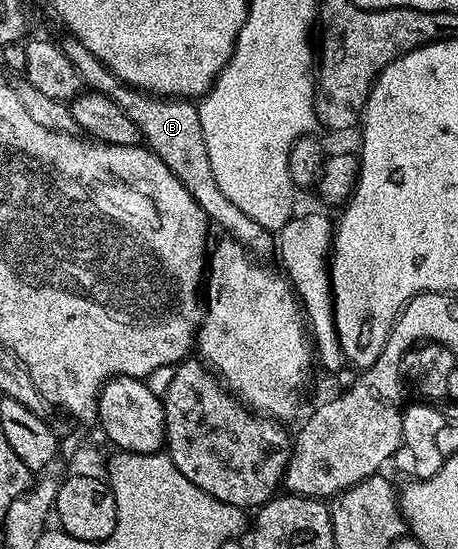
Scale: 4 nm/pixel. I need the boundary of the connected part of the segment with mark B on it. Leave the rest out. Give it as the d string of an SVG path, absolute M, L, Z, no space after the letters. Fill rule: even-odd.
M66 34L63 37L63 40L60 40L62 52L68 58L68 62L76 66L76 74L80 74L83 85L112 98L112 102L116 102L116 106L124 109L128 118L136 122L139 137L144 141L145 147L155 152L160 162L164 162L164 166L168 166L168 170L172 170L172 174L180 178L184 188L192 194L192 198L196 198L196 202L204 210L207 221L214 223L215 220L226 231L223 233L229 239L243 244L255 257L266 258L262 256L268 255L269 252L271 255L276 248L275 233L269 232L258 222L252 222L252 218L248 218L244 210L239 210L232 202L228 202L228 198L224 198L224 190L216 186L212 162L208 162L208 146L204 146L204 130L200 130L197 103L186 98L155 96L153 92L133 88L119 76L112 74L110 68L104 66L104 62L100 62L100 58L96 58L96 54L92 54L92 50L88 50L88 46L80 43L75 36Z

